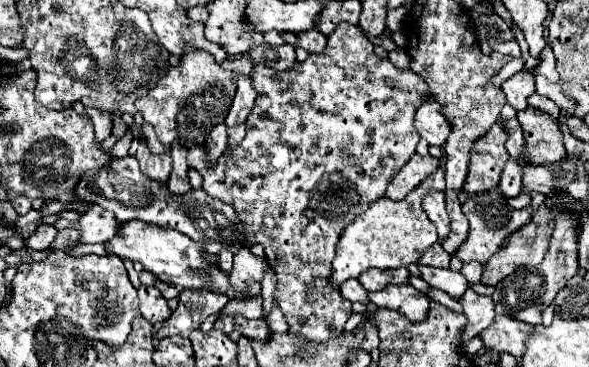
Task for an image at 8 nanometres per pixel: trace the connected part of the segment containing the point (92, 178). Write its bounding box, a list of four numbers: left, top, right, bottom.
[75,157,243,253]

